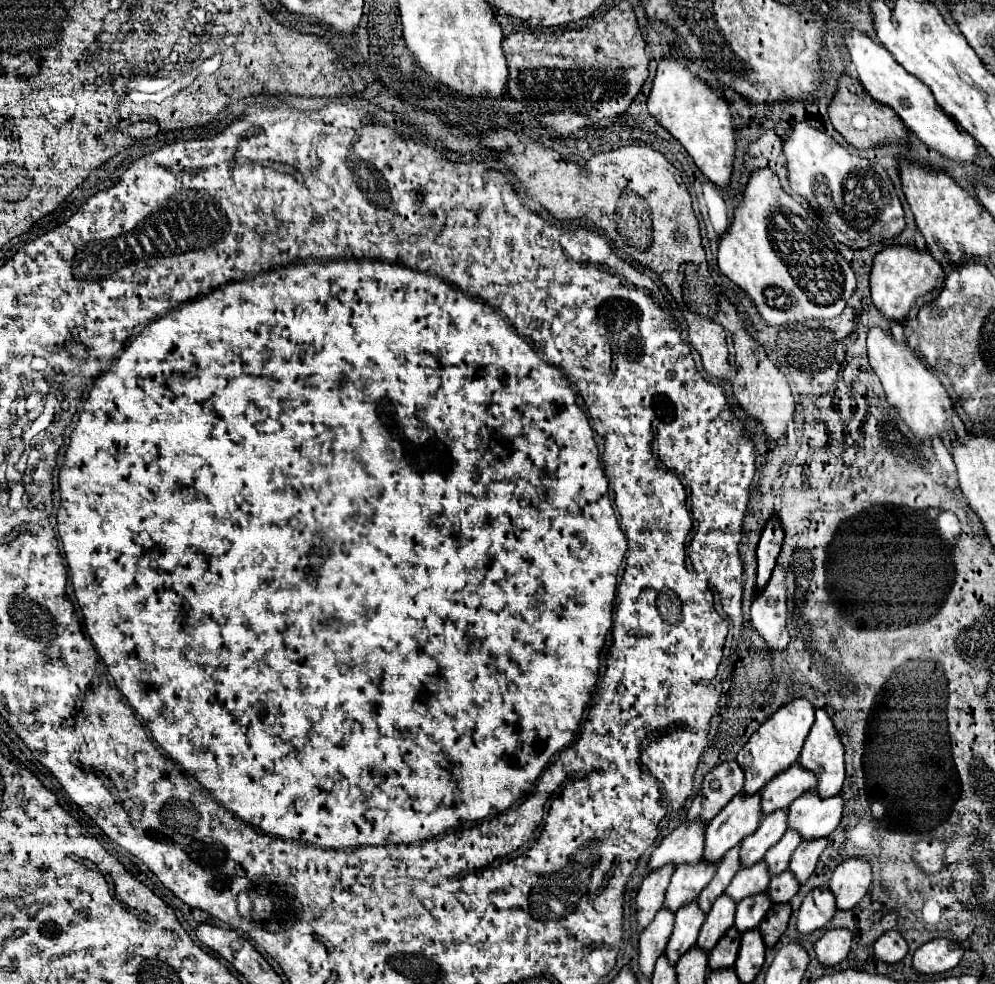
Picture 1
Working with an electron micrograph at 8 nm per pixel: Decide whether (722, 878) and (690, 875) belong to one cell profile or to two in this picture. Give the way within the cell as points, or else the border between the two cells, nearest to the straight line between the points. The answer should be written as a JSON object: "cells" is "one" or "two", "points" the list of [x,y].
{"cells":"two","points":[[696,901],[700,892],[712,881],[717,865]]}

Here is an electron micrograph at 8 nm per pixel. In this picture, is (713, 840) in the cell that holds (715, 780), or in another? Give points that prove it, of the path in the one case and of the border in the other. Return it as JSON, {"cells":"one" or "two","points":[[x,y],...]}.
{"cells":"two","points":[[705,825],[708,825],[720,813],[720,810],[728,805],[732,798],[741,793]]}

